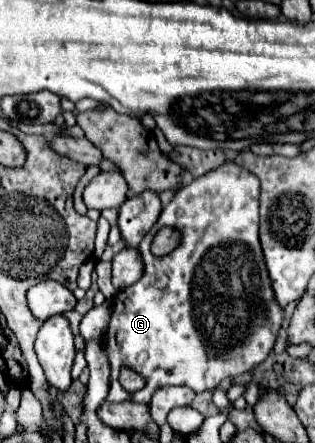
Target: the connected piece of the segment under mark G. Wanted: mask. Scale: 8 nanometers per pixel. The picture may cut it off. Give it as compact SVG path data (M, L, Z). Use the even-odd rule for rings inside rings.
M225 161L221 167L181 187L163 207L157 223L141 241L139 251L145 273L135 285L115 293L111 323L105 333L105 351L111 363L109 403L121 403L125 399L149 403L157 387L169 385L187 385L195 393L213 391L223 379L243 375L269 357L283 323L283 307L275 299L259 243L259 183L251 171L237 167L235 161ZM161 227L177 229L181 233L181 243L169 255L155 257L151 253L151 241ZM123 367L145 379L141 391L129 395L119 385Z

